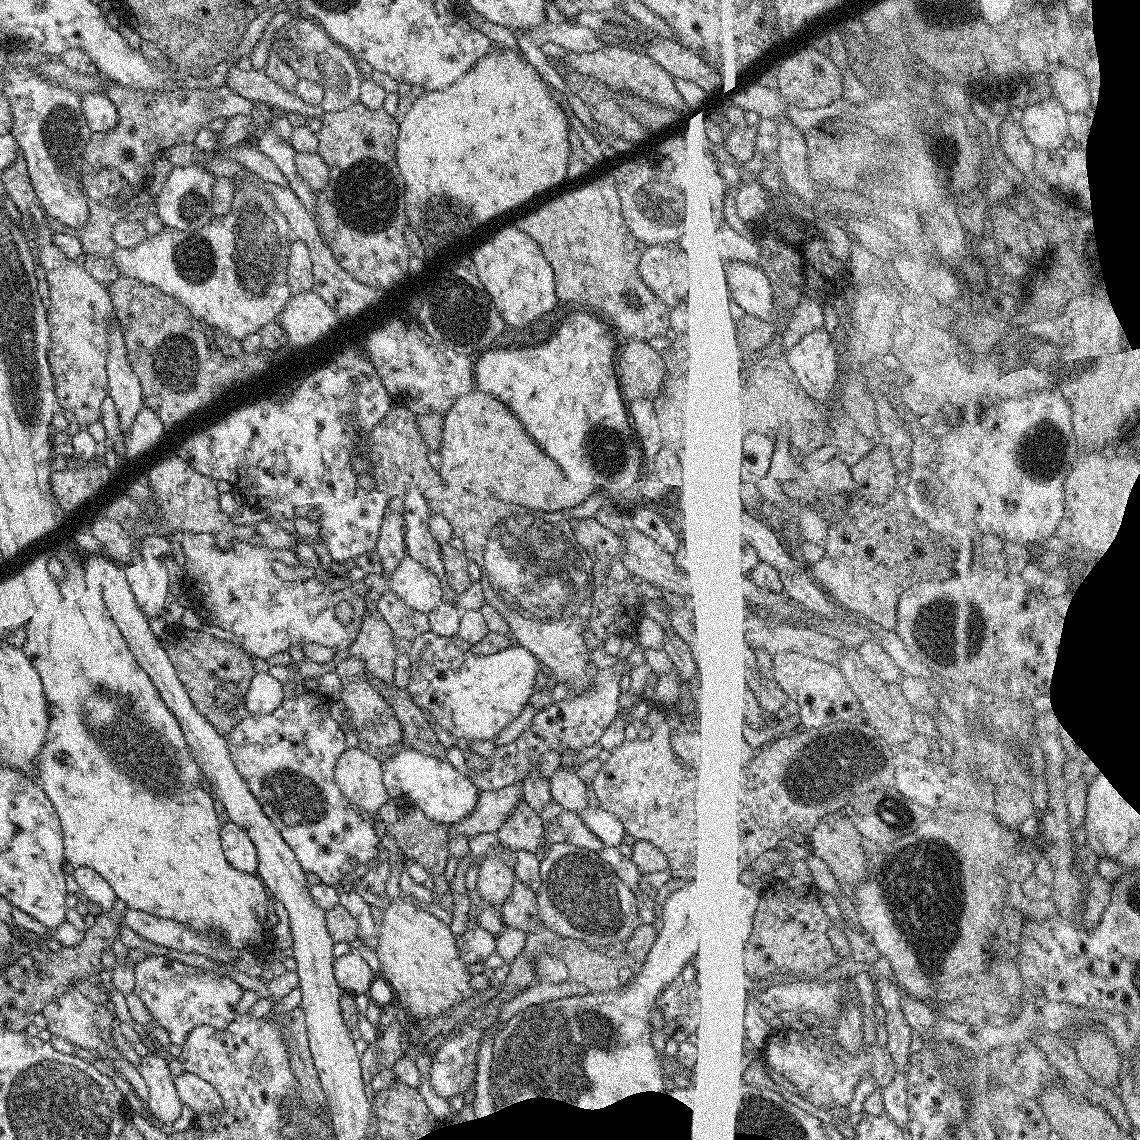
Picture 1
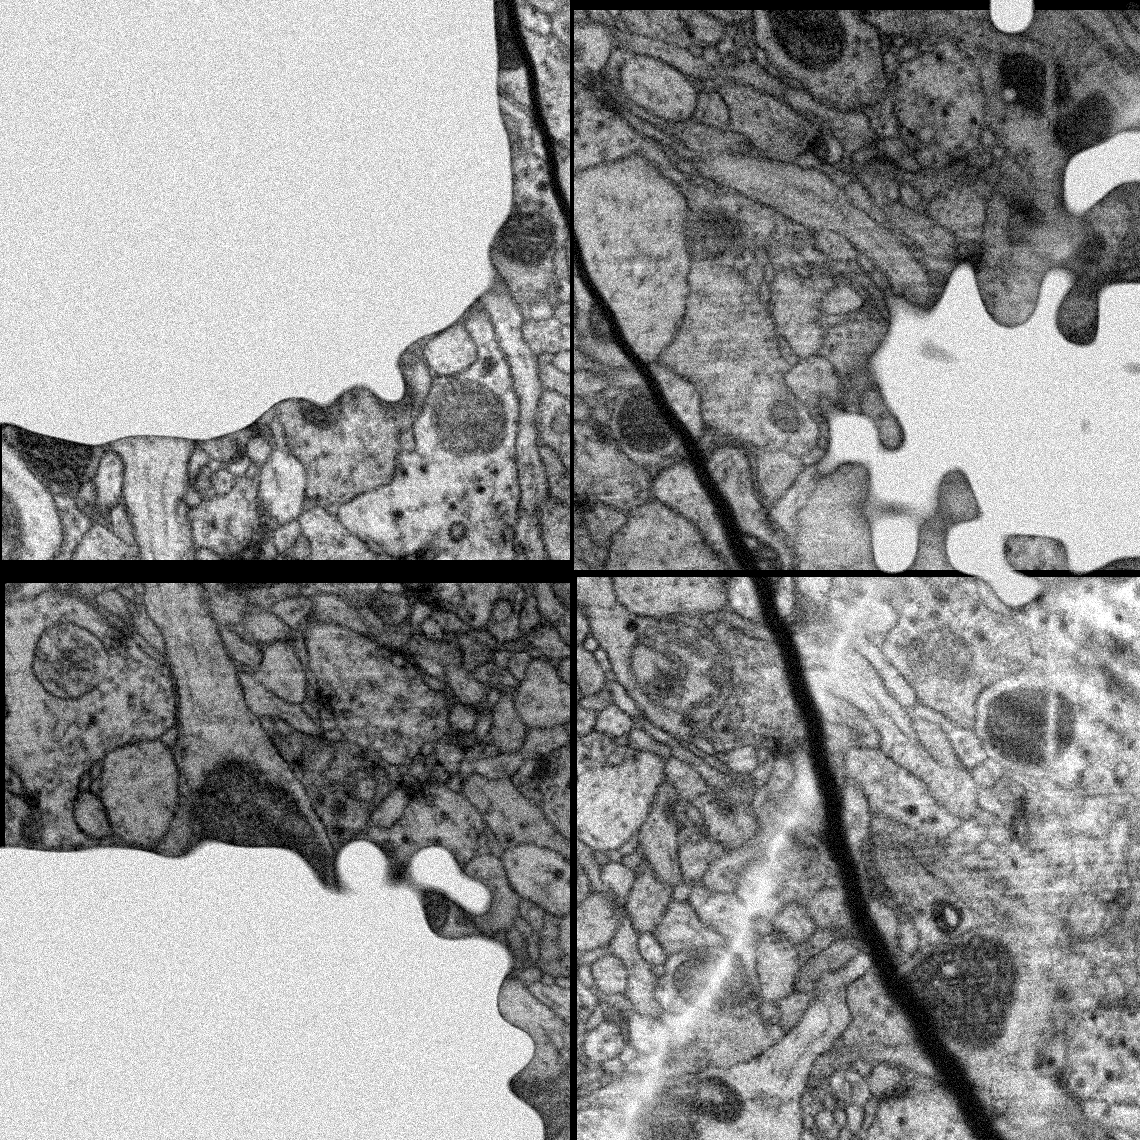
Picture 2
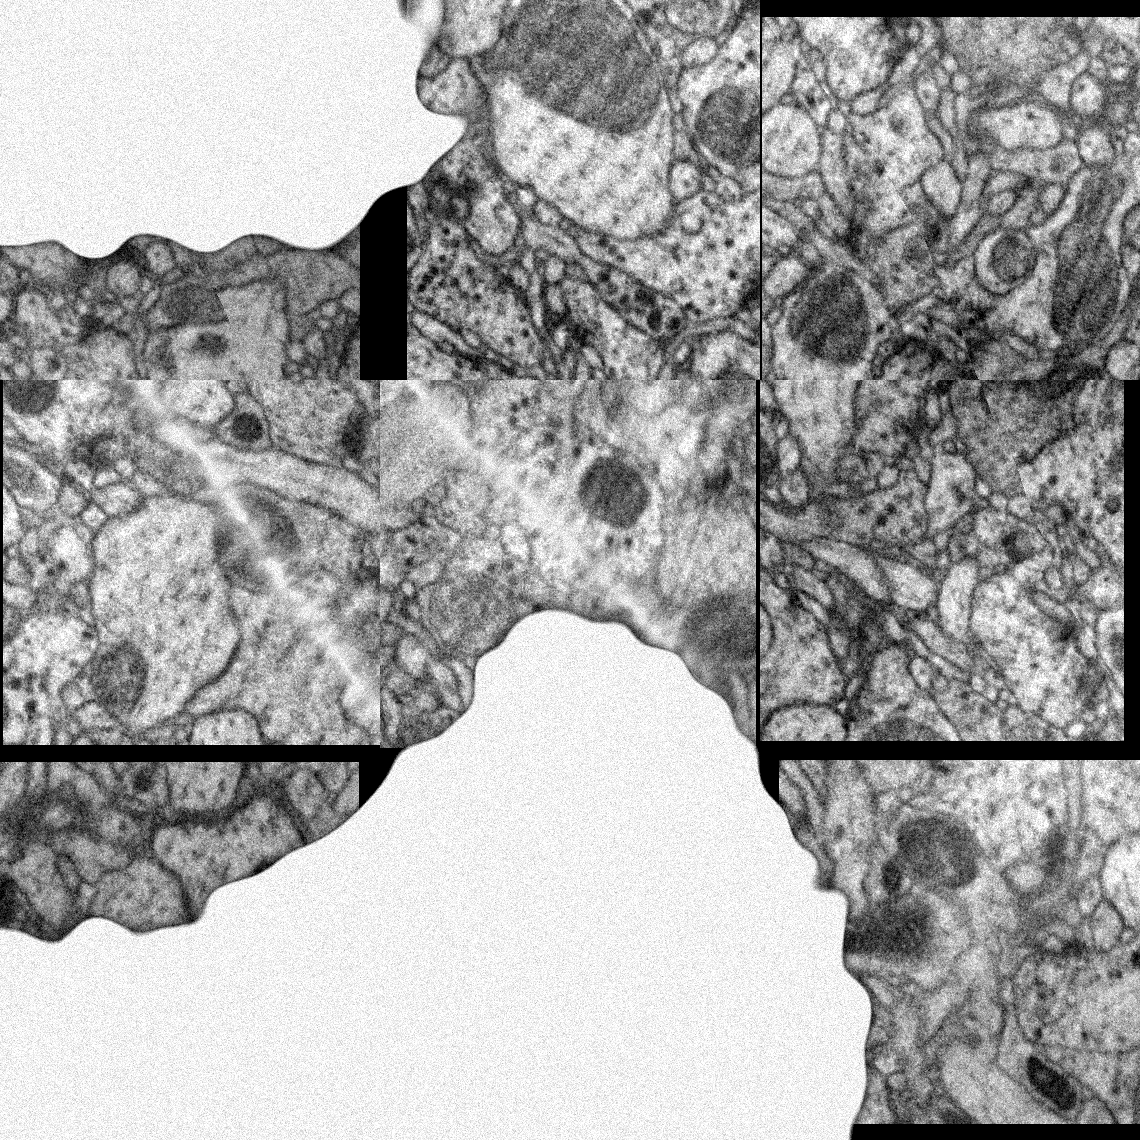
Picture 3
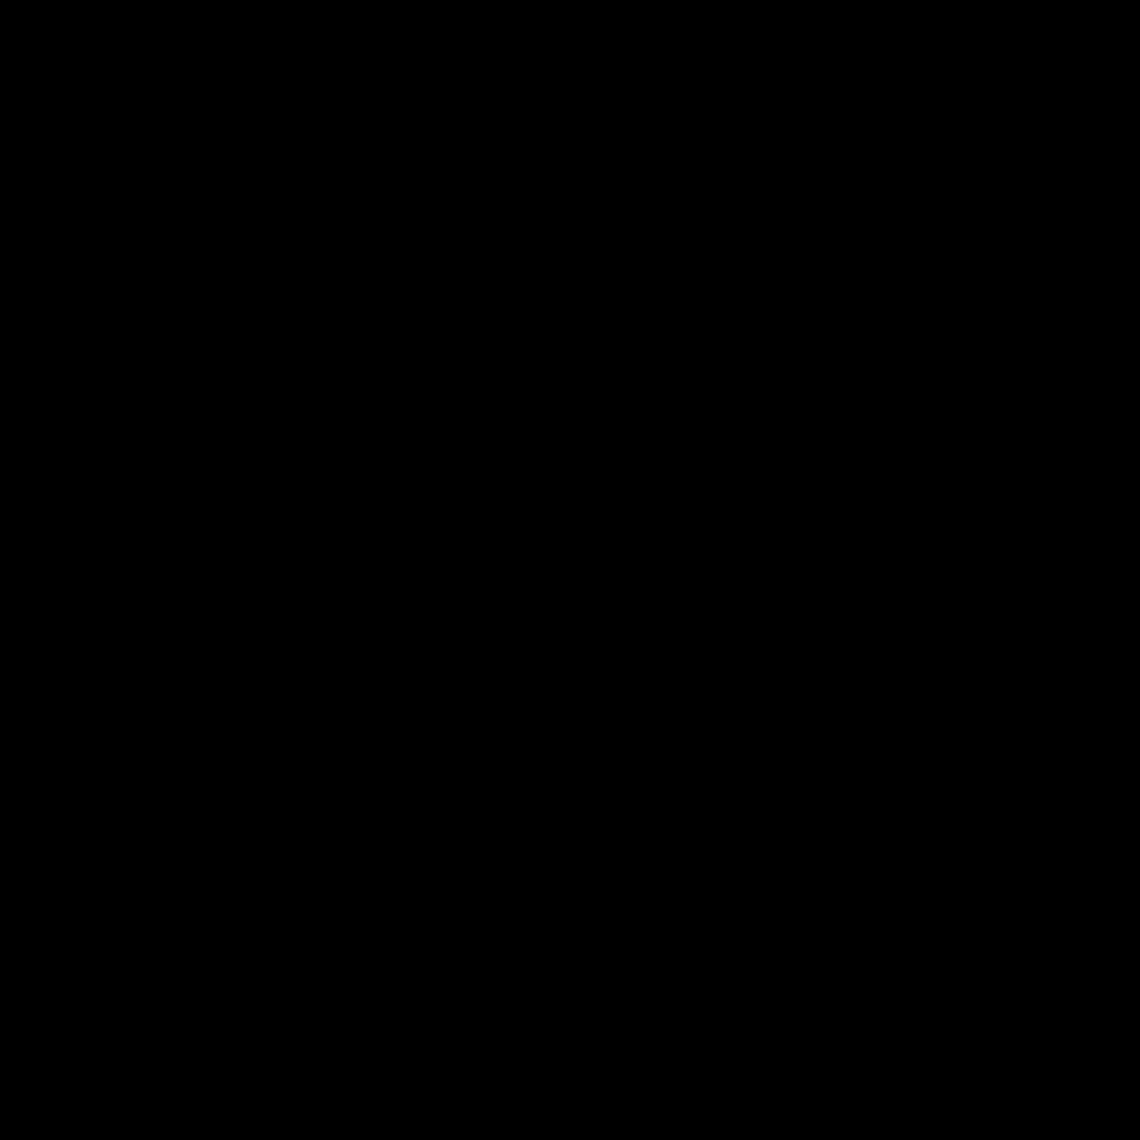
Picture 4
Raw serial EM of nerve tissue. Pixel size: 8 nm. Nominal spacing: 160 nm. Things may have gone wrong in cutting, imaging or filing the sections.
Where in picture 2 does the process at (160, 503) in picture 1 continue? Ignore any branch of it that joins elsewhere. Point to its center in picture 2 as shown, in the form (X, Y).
(332, 549)

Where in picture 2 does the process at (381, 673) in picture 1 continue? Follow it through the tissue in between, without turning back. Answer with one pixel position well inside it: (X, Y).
(508, 735)

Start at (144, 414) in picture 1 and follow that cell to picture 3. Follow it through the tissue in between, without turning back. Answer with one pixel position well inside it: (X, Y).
(951, 491)

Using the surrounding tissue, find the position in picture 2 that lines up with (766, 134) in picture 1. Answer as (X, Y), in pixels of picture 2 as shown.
(911, 252)

